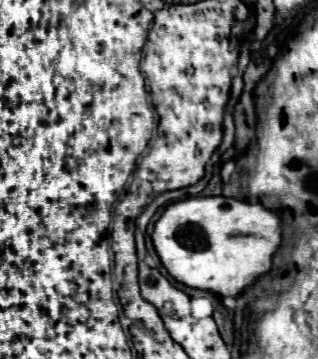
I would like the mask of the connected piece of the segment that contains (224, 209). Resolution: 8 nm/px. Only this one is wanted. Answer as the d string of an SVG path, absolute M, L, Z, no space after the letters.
M192 196L180 202L170 204L160 220L154 226L152 234L154 248L162 260L162 266L172 278L186 284L188 288L214 292L218 296L238 296L250 286L256 278L264 276L270 270L272 254L280 244L280 220L274 212L266 210L262 204L238 202L224 196Z

